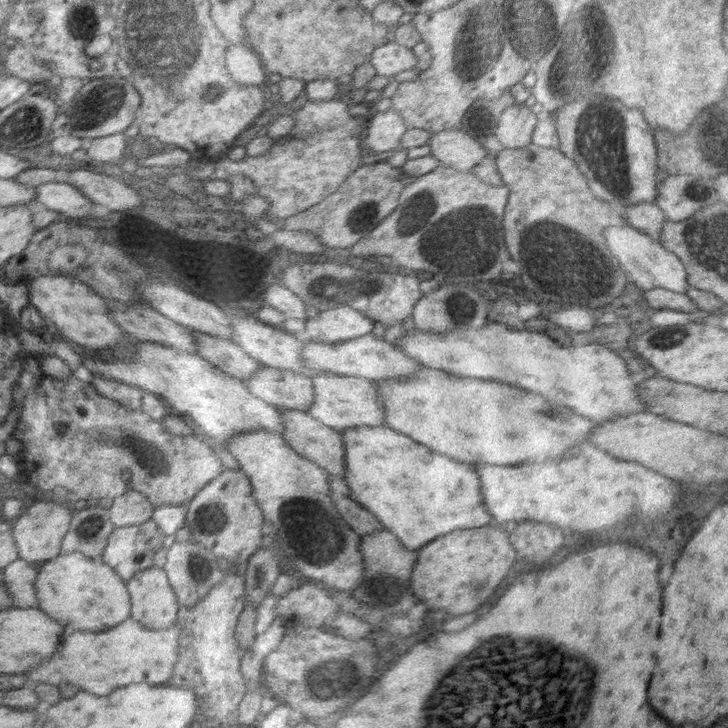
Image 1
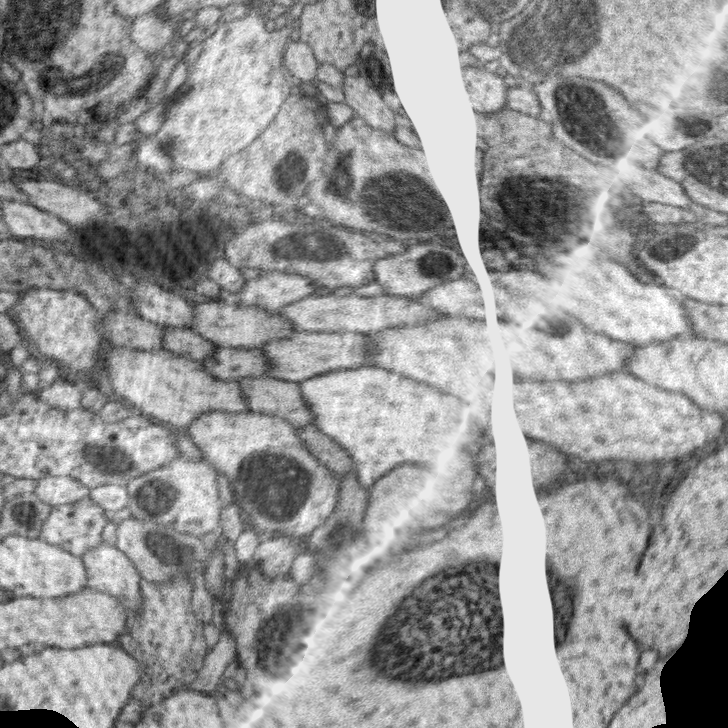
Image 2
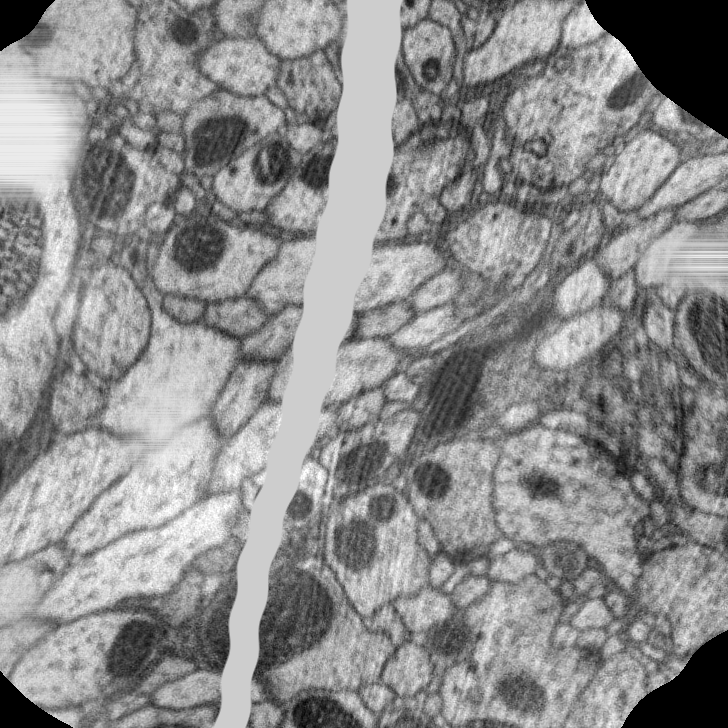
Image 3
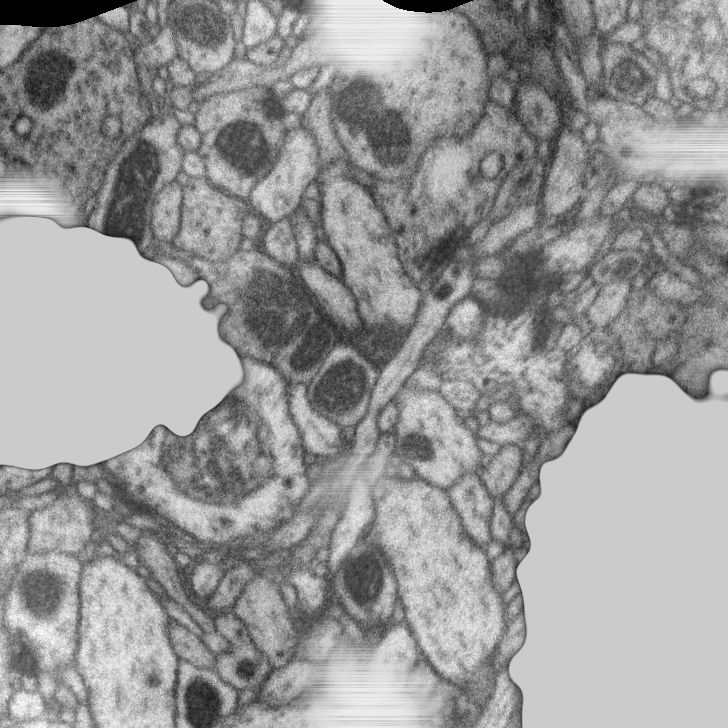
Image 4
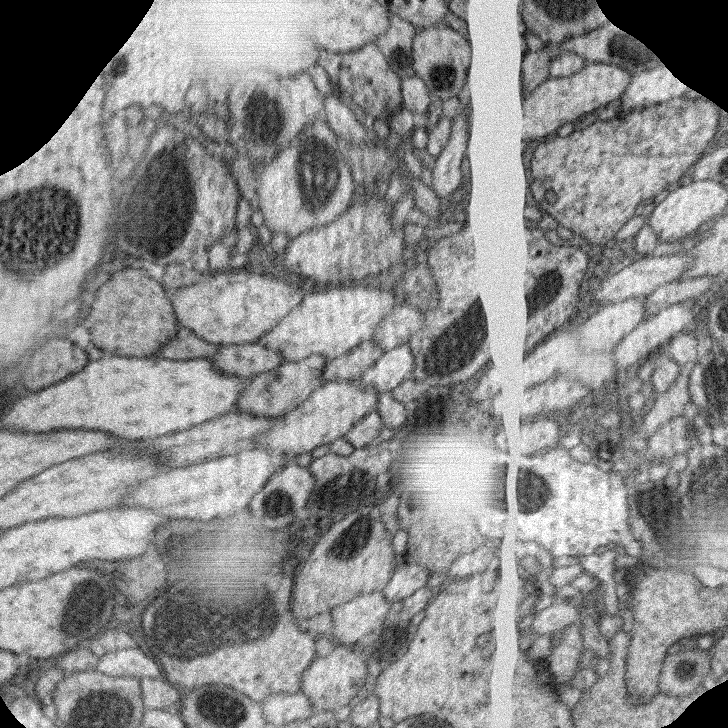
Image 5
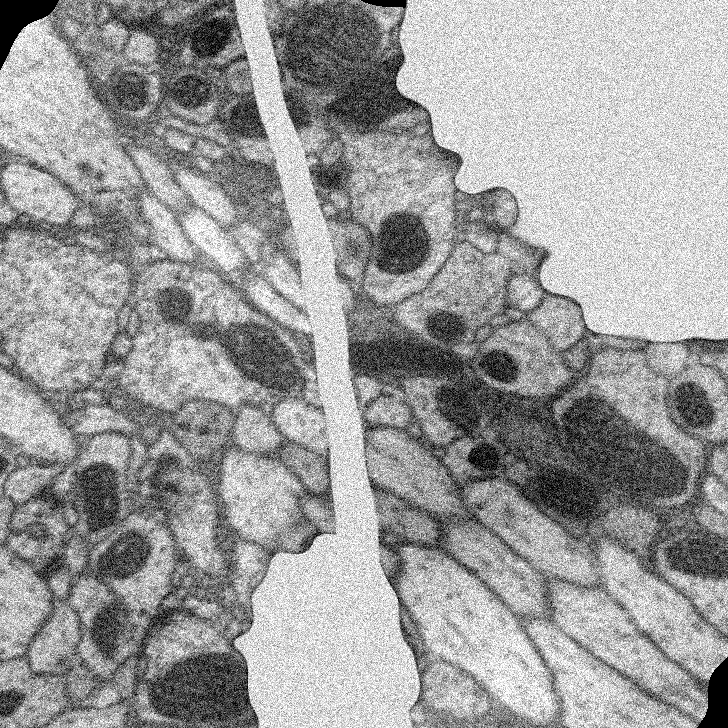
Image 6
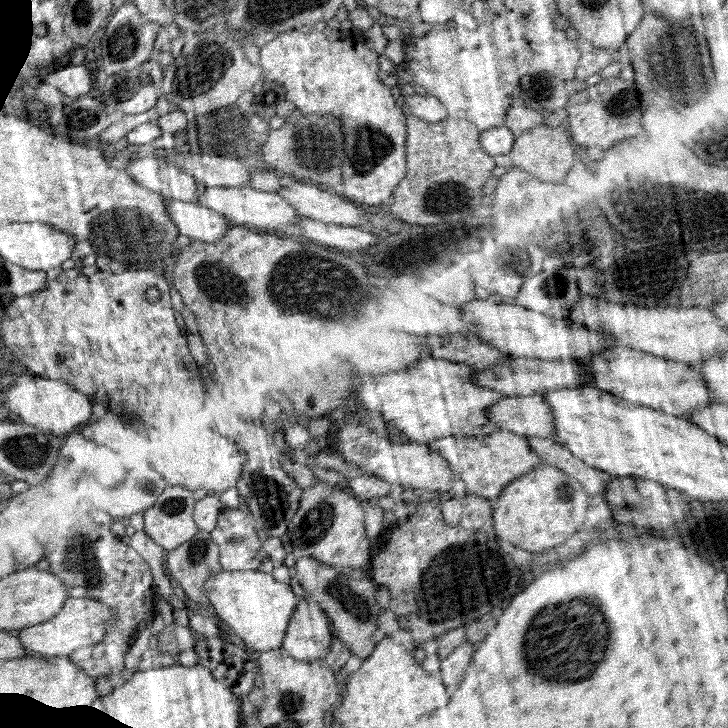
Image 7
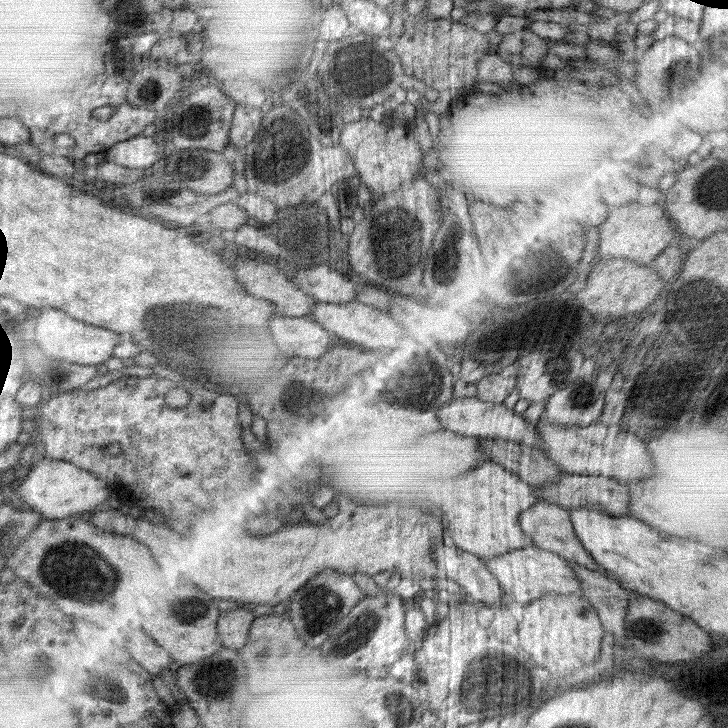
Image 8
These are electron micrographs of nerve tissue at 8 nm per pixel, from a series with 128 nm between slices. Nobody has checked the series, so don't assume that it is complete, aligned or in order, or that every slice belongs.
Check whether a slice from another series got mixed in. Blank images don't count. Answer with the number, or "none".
4

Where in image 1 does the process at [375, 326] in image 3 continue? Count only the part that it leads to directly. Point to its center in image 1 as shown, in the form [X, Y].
[223, 354]

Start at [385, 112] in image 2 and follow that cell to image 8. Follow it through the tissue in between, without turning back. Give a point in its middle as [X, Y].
[639, 232]

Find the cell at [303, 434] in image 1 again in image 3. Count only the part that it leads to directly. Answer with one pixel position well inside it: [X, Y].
[240, 316]

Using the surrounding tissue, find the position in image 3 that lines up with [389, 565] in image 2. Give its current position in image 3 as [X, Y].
[78, 249]

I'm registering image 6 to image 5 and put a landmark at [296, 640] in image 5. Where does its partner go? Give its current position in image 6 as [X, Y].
[595, 361]

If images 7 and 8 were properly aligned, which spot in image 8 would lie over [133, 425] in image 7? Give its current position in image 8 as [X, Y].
[147, 515]

